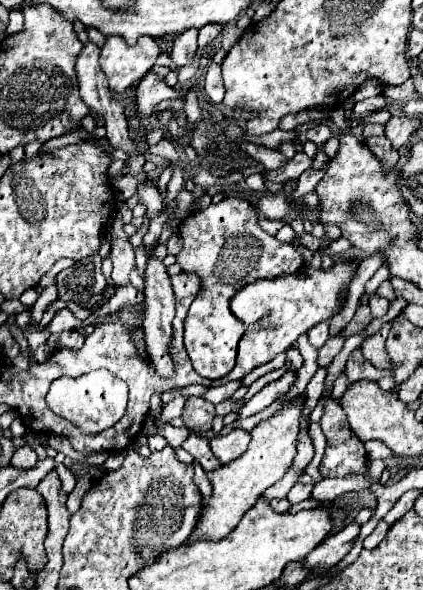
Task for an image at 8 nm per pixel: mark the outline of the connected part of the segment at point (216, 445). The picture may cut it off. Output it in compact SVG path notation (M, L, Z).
M238 428L230 430L230 432L224 434L224 436L216 436L216 438L210 440L210 448L212 448L214 456L216 456L222 464L232 462L232 460L236 460L238 456L242 456L242 454L246 452L248 444L250 444L250 434L244 432L244 430L238 430Z

